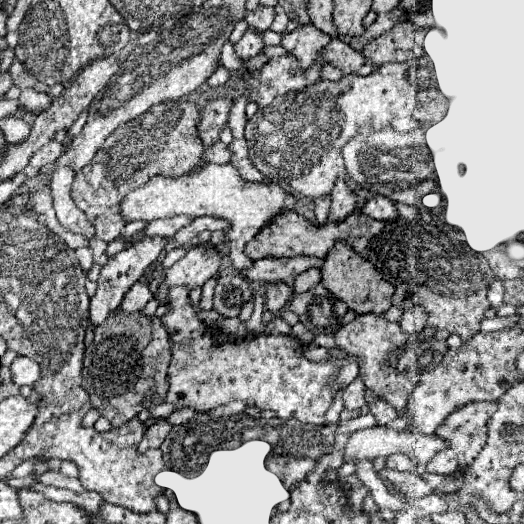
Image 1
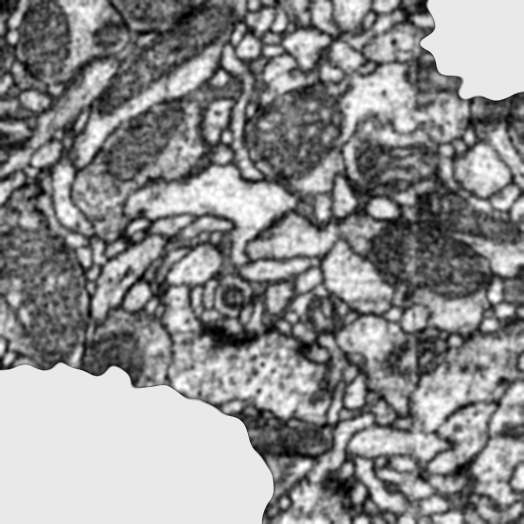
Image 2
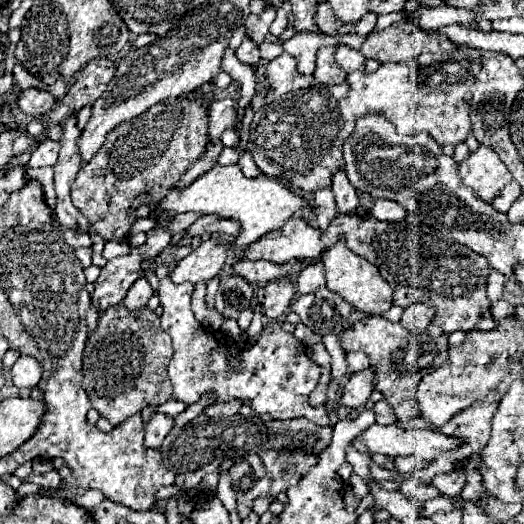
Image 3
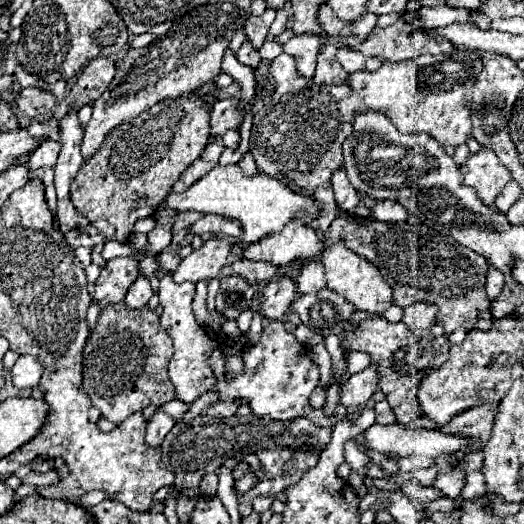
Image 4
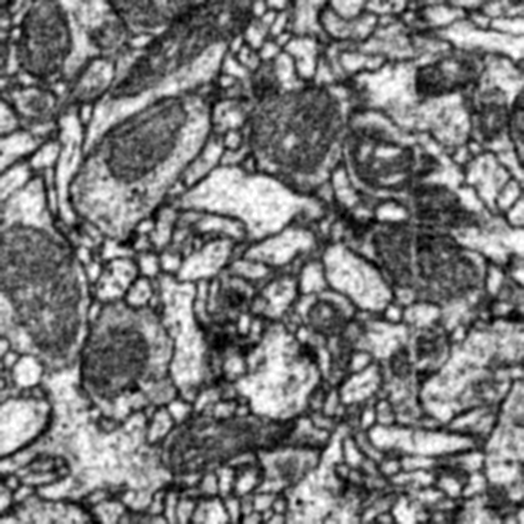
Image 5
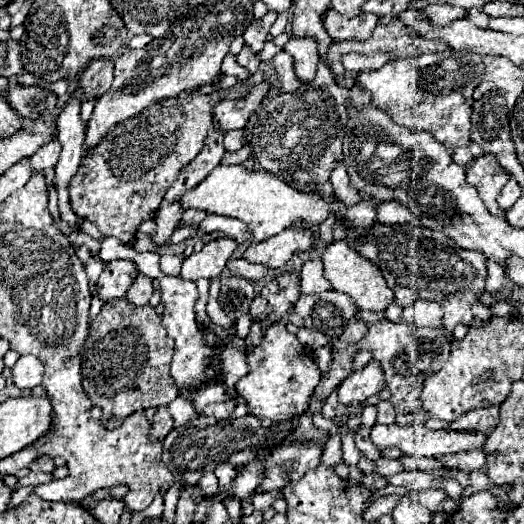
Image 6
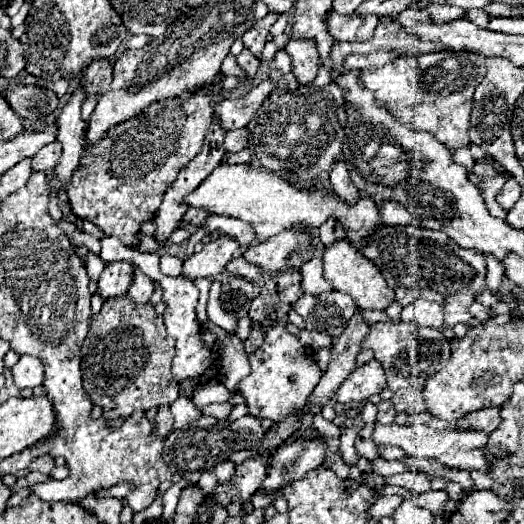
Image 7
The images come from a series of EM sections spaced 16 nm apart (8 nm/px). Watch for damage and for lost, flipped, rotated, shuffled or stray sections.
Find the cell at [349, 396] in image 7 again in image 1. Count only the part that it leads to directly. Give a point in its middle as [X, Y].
[354, 397]

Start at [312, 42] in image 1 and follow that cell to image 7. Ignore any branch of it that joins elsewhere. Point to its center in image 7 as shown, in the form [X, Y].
[305, 60]

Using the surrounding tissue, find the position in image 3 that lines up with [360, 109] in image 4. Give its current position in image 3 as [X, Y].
[360, 109]

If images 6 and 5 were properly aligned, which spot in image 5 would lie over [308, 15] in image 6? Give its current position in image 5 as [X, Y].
[308, 15]

